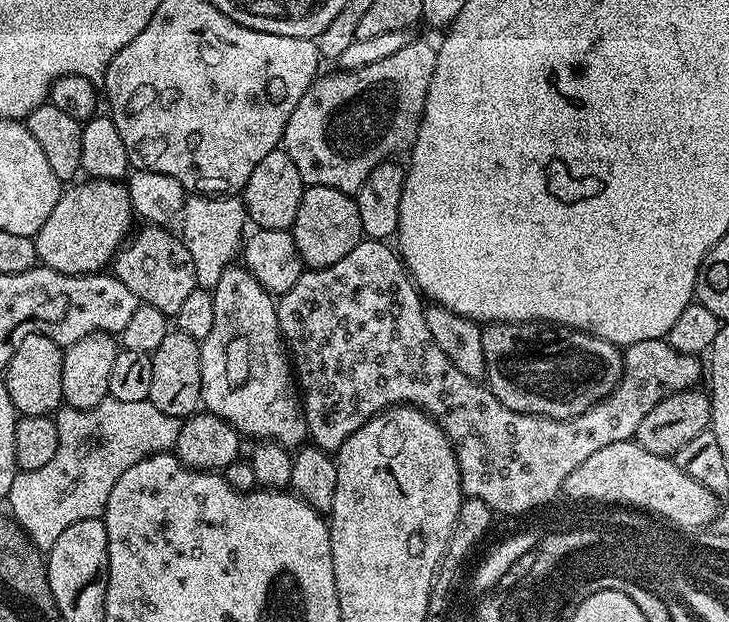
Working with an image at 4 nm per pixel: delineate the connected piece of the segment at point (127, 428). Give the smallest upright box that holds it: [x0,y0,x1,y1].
[16,398,182,534]

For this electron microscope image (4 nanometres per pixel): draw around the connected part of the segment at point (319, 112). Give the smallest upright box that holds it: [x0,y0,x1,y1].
[282,38,436,194]

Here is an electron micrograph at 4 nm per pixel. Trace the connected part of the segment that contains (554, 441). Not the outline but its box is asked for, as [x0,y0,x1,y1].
[276,238,701,514]

